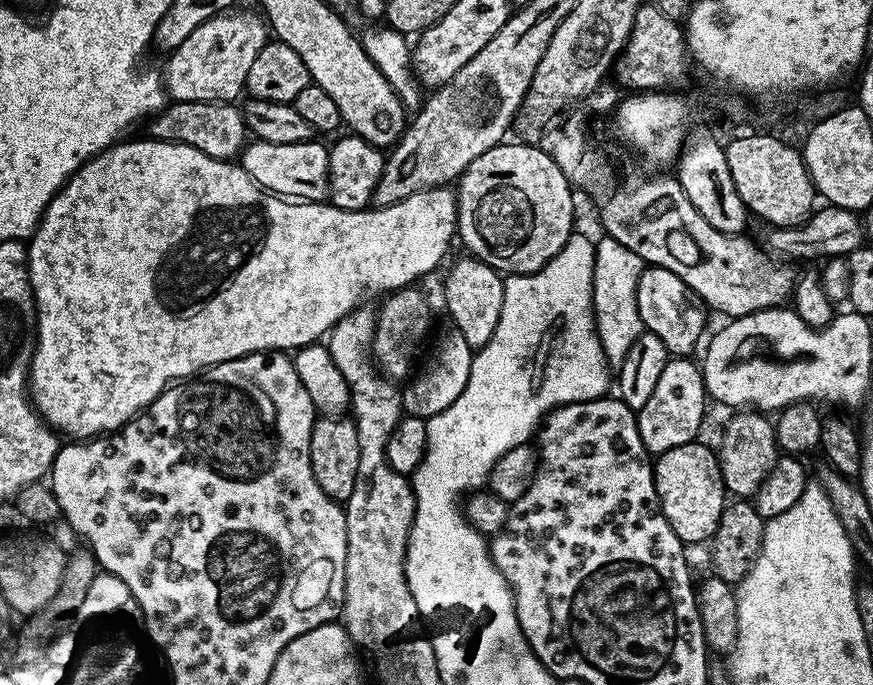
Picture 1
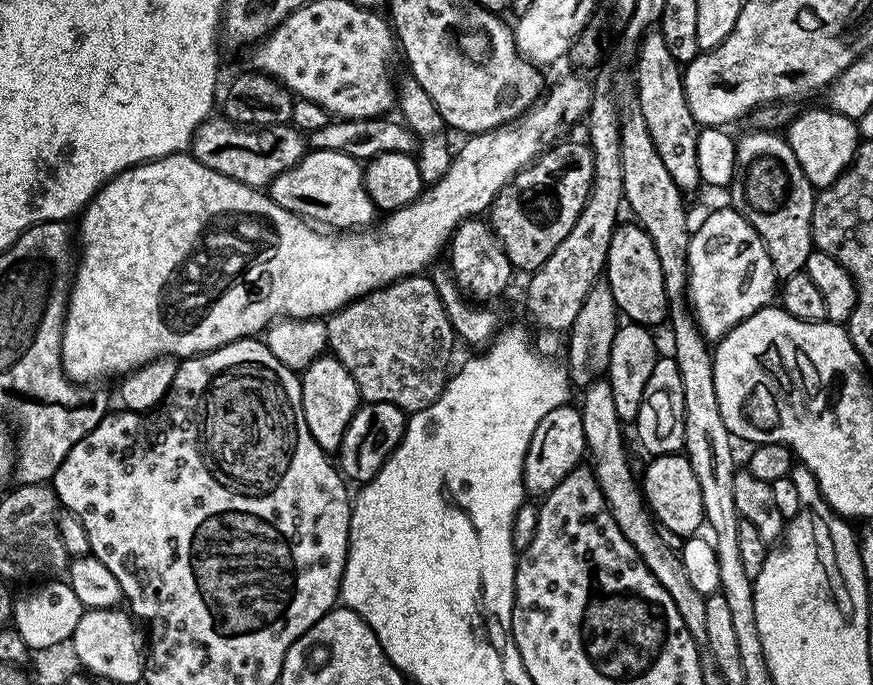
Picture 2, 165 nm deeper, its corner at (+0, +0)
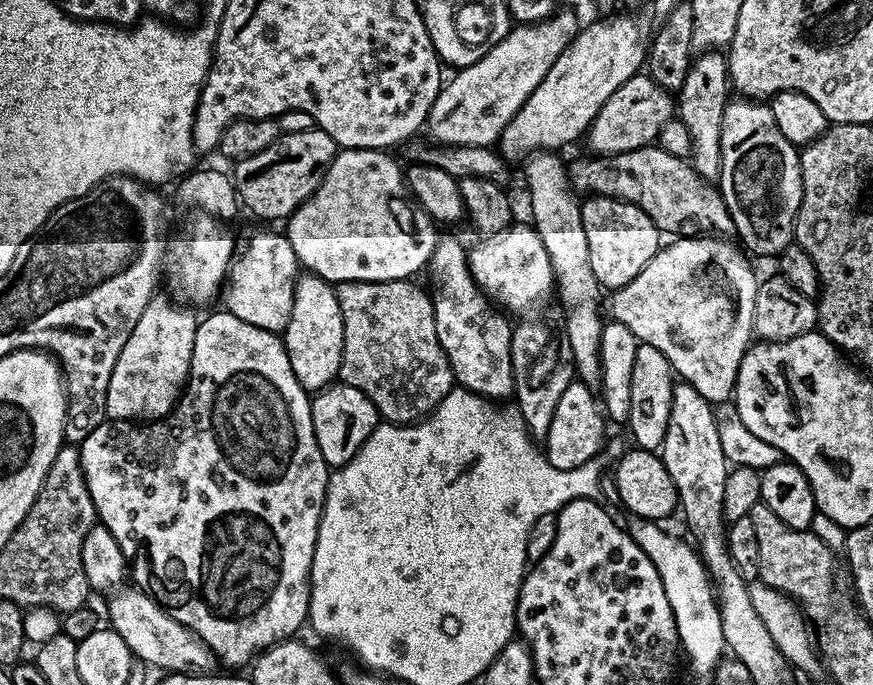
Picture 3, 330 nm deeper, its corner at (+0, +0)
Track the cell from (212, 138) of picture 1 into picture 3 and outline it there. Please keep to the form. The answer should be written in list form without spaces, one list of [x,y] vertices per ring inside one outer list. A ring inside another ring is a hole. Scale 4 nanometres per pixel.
[[[313,126],[305,132],[285,132],[266,150],[258,150],[245,160],[235,161],[236,172],[231,173],[239,203],[244,204],[260,220],[287,221],[318,190],[330,162],[336,157],[338,146],[330,134]]]

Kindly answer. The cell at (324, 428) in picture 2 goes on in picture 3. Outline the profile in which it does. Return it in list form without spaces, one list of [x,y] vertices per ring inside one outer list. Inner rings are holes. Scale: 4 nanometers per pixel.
[[[311,274],[296,277],[294,306],[290,310],[290,322],[284,327],[282,339],[290,358],[290,370],[294,370],[294,378],[298,378],[305,392],[315,394],[339,377],[344,345],[342,310],[338,306],[336,289],[329,281]]]

